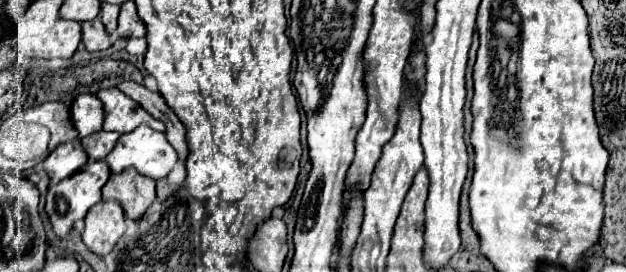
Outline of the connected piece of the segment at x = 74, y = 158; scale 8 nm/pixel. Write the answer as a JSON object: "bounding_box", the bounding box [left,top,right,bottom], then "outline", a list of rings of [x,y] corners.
{"bounding_box":[42,138,88,184],"outline":[[[74,138],[72,142],[64,142],[56,150],[52,150],[52,154],[42,162],[42,166],[48,172],[52,184],[56,184],[62,178],[68,178],[70,174],[78,172],[86,162],[88,154],[84,152],[80,138]]]}

